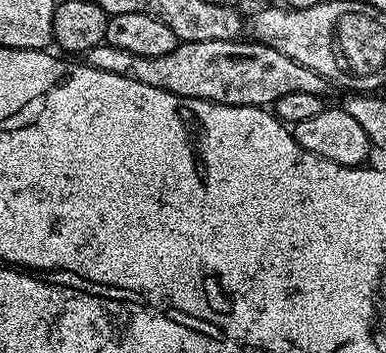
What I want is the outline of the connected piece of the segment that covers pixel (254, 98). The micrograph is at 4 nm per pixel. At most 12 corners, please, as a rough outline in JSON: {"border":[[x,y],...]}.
{"border":[[257,40],[168,56],[88,48],[85,65],[225,106],[273,107],[332,84]]}

